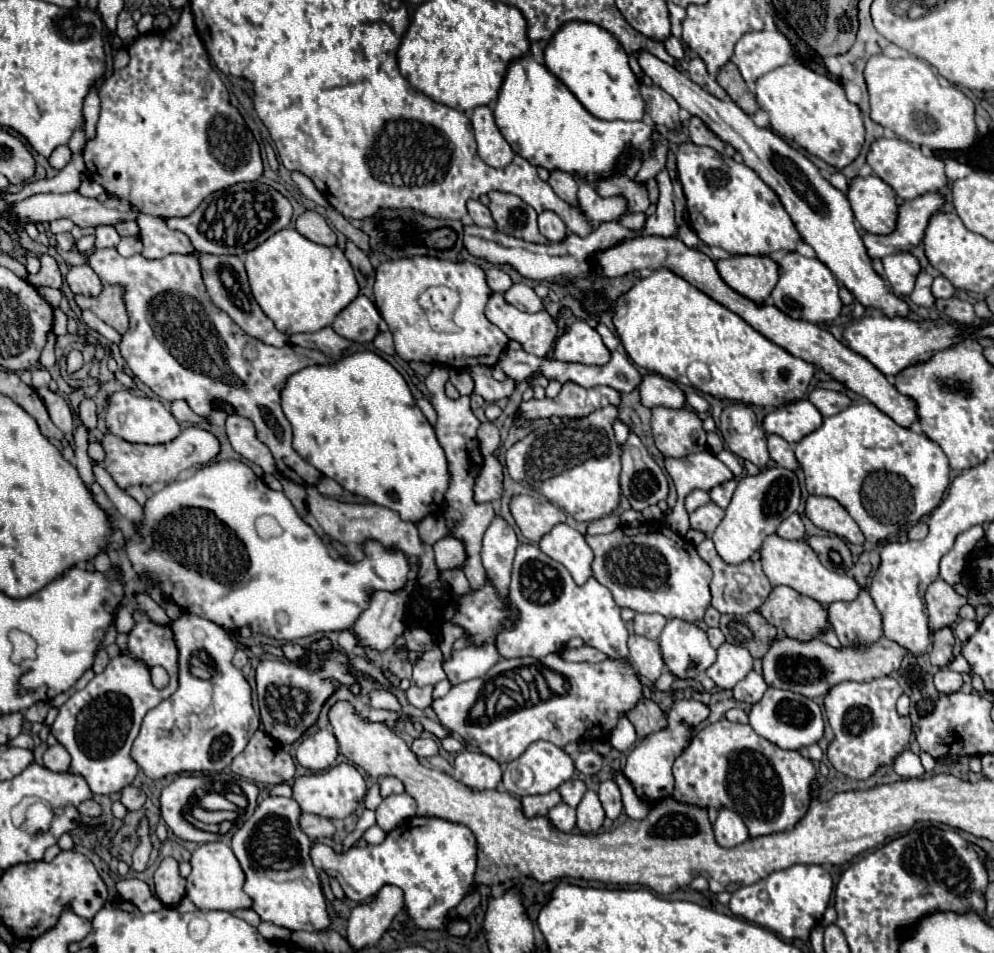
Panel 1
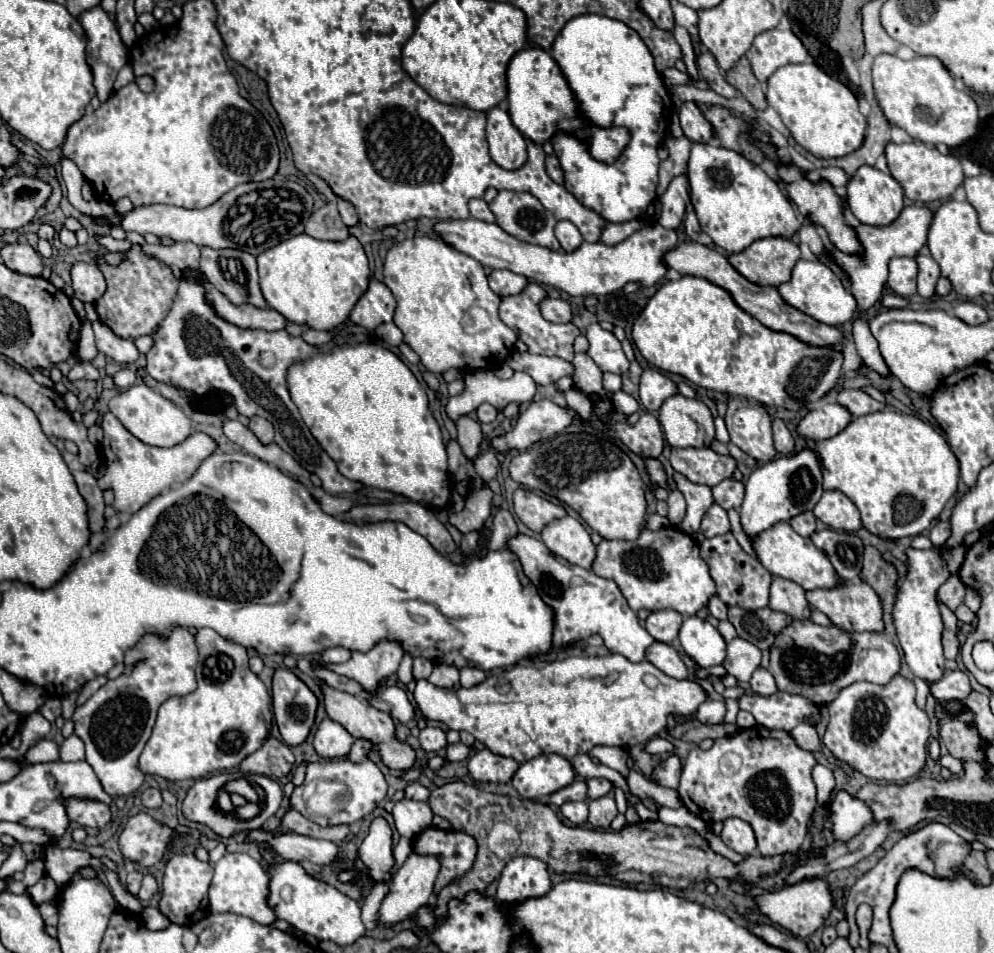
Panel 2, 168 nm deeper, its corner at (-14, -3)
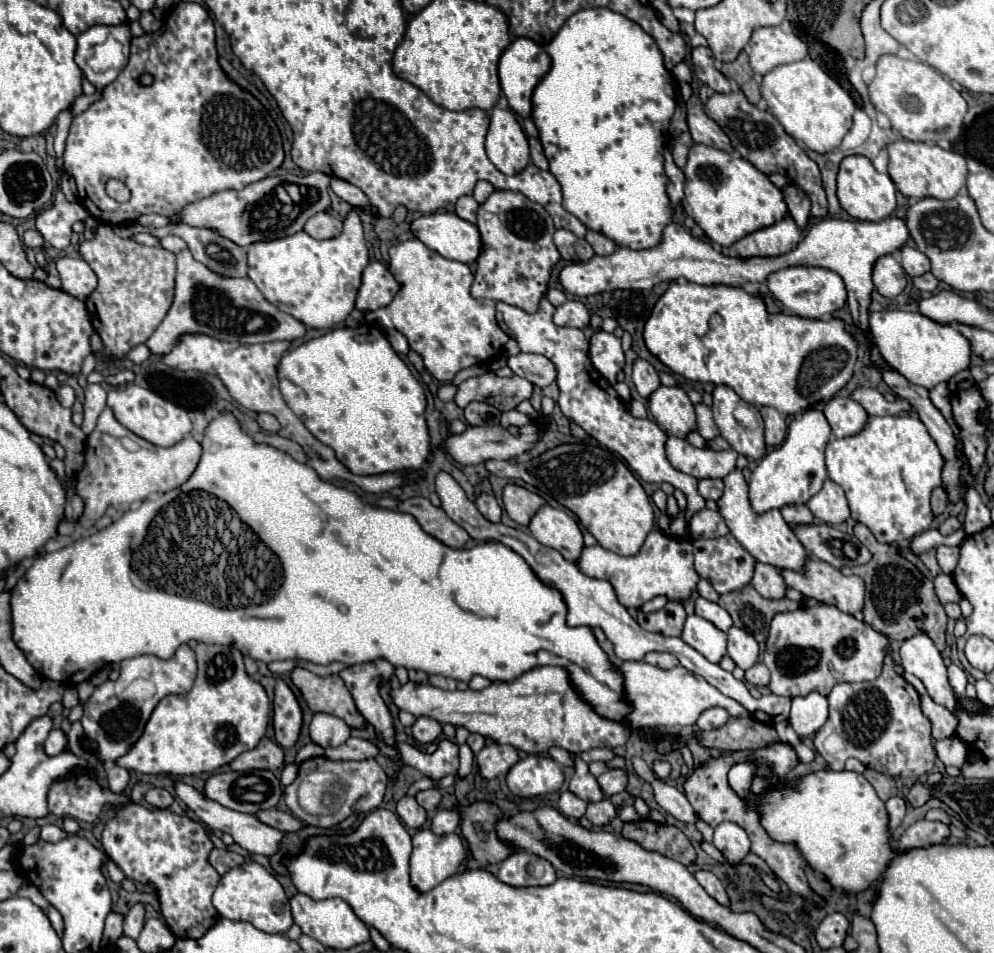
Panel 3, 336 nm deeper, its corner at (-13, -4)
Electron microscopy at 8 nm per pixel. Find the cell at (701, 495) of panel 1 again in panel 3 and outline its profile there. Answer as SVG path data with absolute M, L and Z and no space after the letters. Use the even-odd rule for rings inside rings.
M542 297L542 303L536 313L526 313L524 309L518 309L514 305L498 303L496 313L500 317L502 329L518 341L520 349L524 353L542 353L550 361L556 363L558 369L558 405L566 417L570 417L574 423L578 423L590 437L594 437L598 443L608 447L610 451L620 453L632 471L640 475L646 483L662 483L668 481L676 489L680 489L686 499L686 539L690 539L690 517L706 507L706 501L698 493L698 481L682 471L676 471L668 459L666 459L666 433L658 427L654 419L636 419L630 415L630 411L620 401L614 387L594 369L590 357L588 357L588 341L580 329L570 327L558 327L552 323L554 307L548 301L548 297Z

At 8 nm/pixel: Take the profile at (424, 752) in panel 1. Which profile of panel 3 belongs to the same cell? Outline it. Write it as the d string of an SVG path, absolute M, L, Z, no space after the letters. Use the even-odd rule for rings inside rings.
M418 717L412 727L412 735L418 743L434 743L442 735L442 725L430 717Z

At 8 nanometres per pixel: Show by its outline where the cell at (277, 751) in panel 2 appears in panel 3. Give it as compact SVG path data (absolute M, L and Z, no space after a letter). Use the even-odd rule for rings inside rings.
M264 737L252 751L238 755L230 763L230 767L238 773L246 773L246 771L252 771L252 769L276 771L276 769L284 767L284 751L274 741Z

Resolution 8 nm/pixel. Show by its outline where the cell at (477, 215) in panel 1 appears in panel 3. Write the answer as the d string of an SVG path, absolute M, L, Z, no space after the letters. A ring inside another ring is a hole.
M460 197L456 203L456 215L474 223L476 221L476 211L478 211L478 203L474 197Z

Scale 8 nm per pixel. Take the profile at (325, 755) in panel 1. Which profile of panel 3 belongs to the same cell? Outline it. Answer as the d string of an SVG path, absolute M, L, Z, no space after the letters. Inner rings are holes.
M316 713L310 723L310 737L316 745L320 745L324 749L340 747L350 737L350 729L342 719L334 717L334 715Z

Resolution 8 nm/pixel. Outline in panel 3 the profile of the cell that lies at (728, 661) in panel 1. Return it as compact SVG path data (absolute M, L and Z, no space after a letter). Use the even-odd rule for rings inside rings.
M732 627L728 631L728 655L740 669L750 669L758 661L758 643L746 631Z

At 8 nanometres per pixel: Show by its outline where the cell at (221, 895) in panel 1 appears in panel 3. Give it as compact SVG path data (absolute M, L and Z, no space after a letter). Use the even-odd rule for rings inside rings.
M246 861L244 865L234 867L222 875L212 895L212 905L216 907L220 917L234 921L248 921L256 929L266 933L286 933L294 923L290 913L290 903L282 885L268 869L264 869L260 863L254 861Z

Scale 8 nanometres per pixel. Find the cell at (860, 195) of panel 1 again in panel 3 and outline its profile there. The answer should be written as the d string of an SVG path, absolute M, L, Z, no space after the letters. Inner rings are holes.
M862 155L846 157L838 171L838 199L842 209L860 221L882 221L896 209L896 185L886 173L878 173Z

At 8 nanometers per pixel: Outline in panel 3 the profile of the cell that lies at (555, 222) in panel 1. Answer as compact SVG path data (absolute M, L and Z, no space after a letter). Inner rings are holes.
M558 229L554 233L554 243L556 243L562 259L566 259L566 261L588 261L594 255L588 241L574 237L574 233L570 233L568 229Z

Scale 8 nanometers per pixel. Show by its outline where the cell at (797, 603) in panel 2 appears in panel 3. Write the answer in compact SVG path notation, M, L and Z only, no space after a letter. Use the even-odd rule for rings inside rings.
M756 563L752 585L766 599L782 599L782 597L786 597L786 583L782 581L780 571L776 567L772 567L772 565Z

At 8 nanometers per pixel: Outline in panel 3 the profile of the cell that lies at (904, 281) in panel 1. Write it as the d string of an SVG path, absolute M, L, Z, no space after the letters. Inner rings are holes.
M884 255L874 265L874 287L884 297L898 297L906 289L908 277L894 255Z

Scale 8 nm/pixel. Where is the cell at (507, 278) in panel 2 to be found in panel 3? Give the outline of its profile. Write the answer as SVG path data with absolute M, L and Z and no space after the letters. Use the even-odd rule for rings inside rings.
M494 191L478 209L478 223L484 257L478 257L472 297L504 301L528 313L538 309L540 297L546 293L550 269L558 263L560 253L554 245L554 223L546 209L518 191Z

